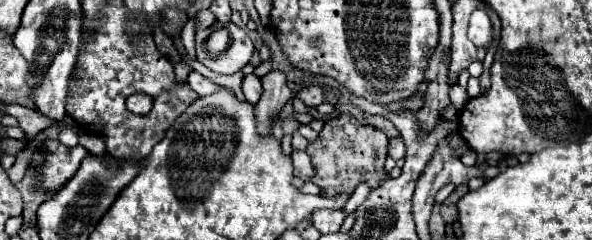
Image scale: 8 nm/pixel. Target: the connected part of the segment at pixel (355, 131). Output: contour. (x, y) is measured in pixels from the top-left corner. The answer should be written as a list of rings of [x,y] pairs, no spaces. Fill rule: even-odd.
[[[339,115],[335,119],[329,119],[319,133],[319,139],[307,147],[307,153],[315,167],[313,183],[319,185],[327,197],[333,197],[337,193],[353,193],[361,181],[367,181],[371,187],[375,187],[379,181],[387,179],[387,173],[383,171],[387,143],[389,139],[381,129],[359,123],[353,115]]]

